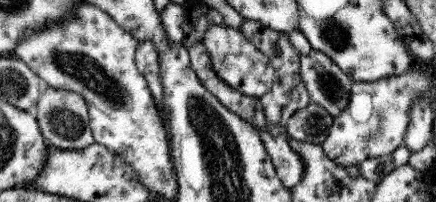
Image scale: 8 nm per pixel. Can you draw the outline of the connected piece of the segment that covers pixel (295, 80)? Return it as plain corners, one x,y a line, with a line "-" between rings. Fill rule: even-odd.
245,20
242,32
259,51
264,51
269,56
271,65
275,70
275,81
271,91
260,97
265,122
267,122
267,126
286,126
288,119
295,111
308,107
309,103
312,102
300,74
299,52
293,47
286,33
265,28
261,22

